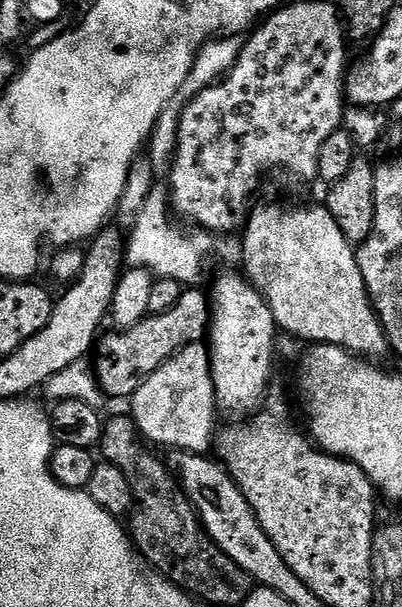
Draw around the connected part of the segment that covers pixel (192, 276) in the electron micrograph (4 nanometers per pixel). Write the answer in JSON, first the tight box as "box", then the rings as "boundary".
{"box":[124,187,215,286],"boundary":[[[155,187],[132,221],[134,229],[130,236],[128,232],[128,243],[124,248],[125,263],[131,269],[145,268],[147,272],[164,280],[175,280],[184,286],[197,285],[198,279],[206,272],[206,255],[213,250],[215,237],[204,230],[181,232],[170,221],[169,215],[167,189]]]}

